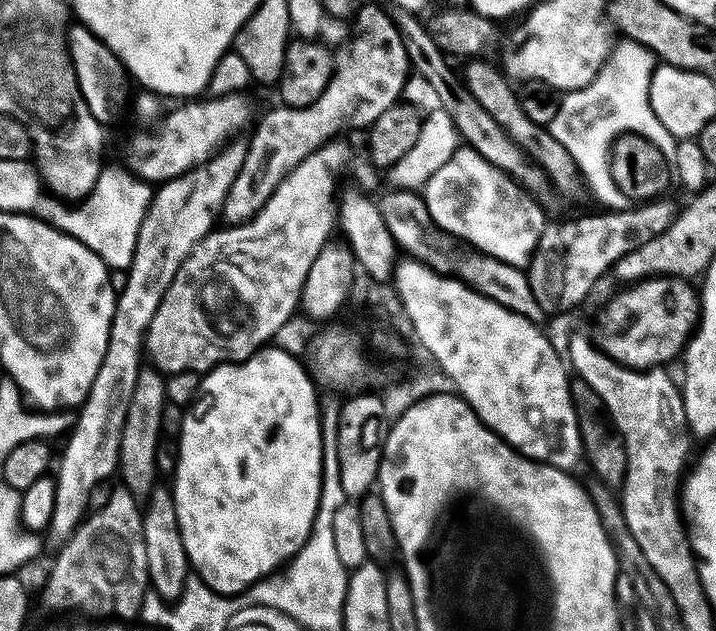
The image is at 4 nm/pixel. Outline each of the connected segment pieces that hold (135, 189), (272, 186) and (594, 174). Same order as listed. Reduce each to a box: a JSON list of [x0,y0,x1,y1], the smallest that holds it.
[[30,167,154,269],[222,4,410,226],[550,38,677,184]]

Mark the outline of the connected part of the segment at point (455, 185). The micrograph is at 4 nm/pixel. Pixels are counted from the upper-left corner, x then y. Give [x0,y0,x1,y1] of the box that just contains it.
[422,146,546,265]

